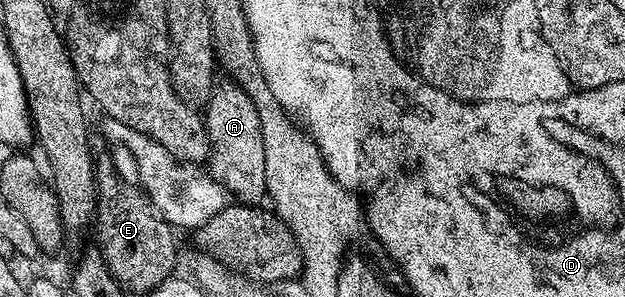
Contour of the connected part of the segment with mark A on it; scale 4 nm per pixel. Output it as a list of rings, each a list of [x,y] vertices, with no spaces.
[[[232,81],[218,82],[209,95],[209,102],[204,104],[203,118],[205,131],[209,135],[209,158],[207,170],[219,185],[223,185],[230,196],[233,195],[238,204],[257,205],[266,198],[265,190],[265,158],[263,157],[263,129],[259,121],[259,109],[255,109],[255,101],[243,93],[238,83]]]

